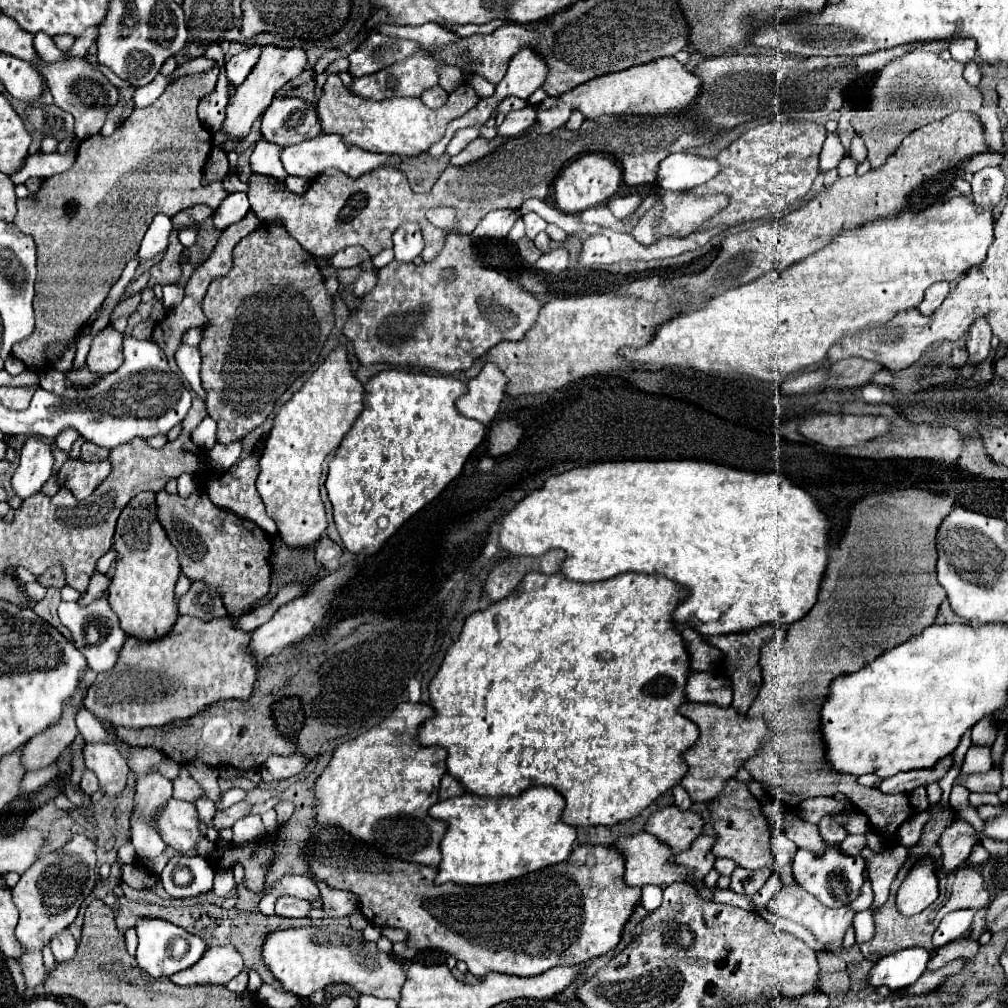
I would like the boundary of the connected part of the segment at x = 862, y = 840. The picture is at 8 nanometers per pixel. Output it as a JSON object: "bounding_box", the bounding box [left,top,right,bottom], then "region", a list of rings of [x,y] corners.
{"bounding_box":[840,835,866,855],"region":[[[848,835],[842,843],[840,843],[842,851],[846,851],[848,855],[860,855],[860,851],[866,847],[866,835]]]}

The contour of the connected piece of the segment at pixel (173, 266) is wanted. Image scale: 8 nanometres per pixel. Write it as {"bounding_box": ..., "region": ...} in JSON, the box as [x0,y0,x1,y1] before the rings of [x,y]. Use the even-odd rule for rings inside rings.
{"bounding_box":[148,231,182,287],"region":[[[178,231],[170,233],[170,245],[162,257],[160,263],[156,263],[150,269],[150,283],[148,287],[152,287],[154,283],[160,285],[168,285],[168,283],[176,283],[180,279],[180,253],[182,253],[182,245],[178,241]]]}

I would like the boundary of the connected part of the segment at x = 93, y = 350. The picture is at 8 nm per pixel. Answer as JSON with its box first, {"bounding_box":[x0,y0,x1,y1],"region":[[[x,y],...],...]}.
{"bounding_box":[86,325,122,377],"region":[[[110,325],[102,329],[90,345],[86,365],[90,373],[100,377],[114,373],[122,365],[122,333],[114,331]]]}

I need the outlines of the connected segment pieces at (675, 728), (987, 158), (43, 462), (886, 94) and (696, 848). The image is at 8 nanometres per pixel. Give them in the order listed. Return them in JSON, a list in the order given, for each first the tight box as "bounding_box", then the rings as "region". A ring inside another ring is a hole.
[{"bounding_box":[416,573,698,825],"region":[[[526,573],[512,595],[492,603],[484,611],[472,613],[464,625],[460,639],[456,639],[444,661],[428,685],[430,691],[430,707],[434,709],[434,717],[426,719],[416,733],[416,741],[424,747],[442,747],[446,749],[446,771],[450,777],[460,781],[470,795],[478,795],[484,799],[504,799],[512,795],[520,795],[528,787],[544,785],[554,787],[564,799],[566,807],[562,811],[562,821],[568,825],[614,825],[624,819],[636,817],[642,809],[646,809],[658,795],[678,785],[678,781],[686,775],[688,767],[680,759],[680,755],[692,747],[698,739],[698,727],[678,713],[678,707],[684,703],[684,685],[686,675],[690,673],[688,653],[684,649],[682,637],[672,629],[672,609],[684,597],[684,591],[676,587],[676,583],[664,577],[650,577],[642,573],[622,573],[618,577],[598,581],[598,583],[574,583],[560,573],[544,575],[544,573]]]},{"bounding_box":[962,151,1006,173],"region":[[[986,151],[986,153],[980,153],[980,155],[964,161],[962,163],[962,169],[976,173],[976,171],[988,167],[988,165],[1002,165],[1004,157],[1006,157],[1006,153],[990,153],[990,151]]]},{"bounding_box":[12,439,54,499],"region":[[[38,439],[26,441],[26,445],[22,447],[18,469],[12,475],[14,495],[18,495],[20,499],[36,495],[52,475],[52,463],[54,457],[46,443]]]},{"bounding_box":[852,49,978,167],"region":[[[916,49],[890,63],[878,73],[872,87],[872,103],[868,109],[858,109],[852,117],[852,127],[864,139],[872,167],[880,167],[896,149],[898,141],[914,129],[938,121],[954,111],[970,109],[970,95],[978,95],[978,87],[970,87],[962,77],[964,65],[950,59],[944,61],[936,53]]]},{"bounding_box":[672,835,716,885],"region":[[[702,835],[698,839],[694,839],[694,843],[686,851],[678,853],[672,859],[674,865],[682,865],[692,871],[692,877],[688,877],[690,883],[700,885],[704,881],[704,877],[712,871],[712,865],[716,861],[716,857],[710,853],[712,845],[714,845],[714,837]]]}]

